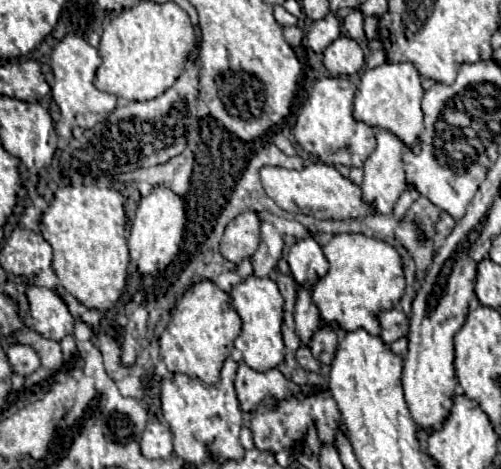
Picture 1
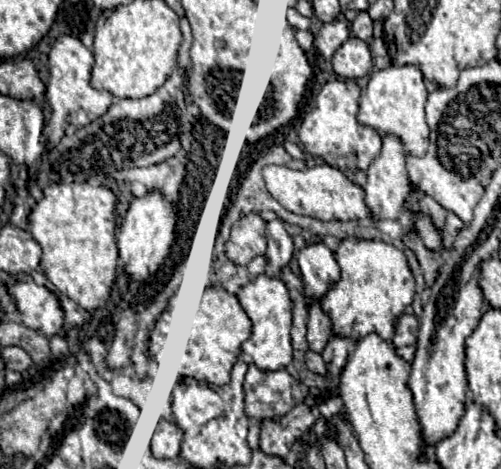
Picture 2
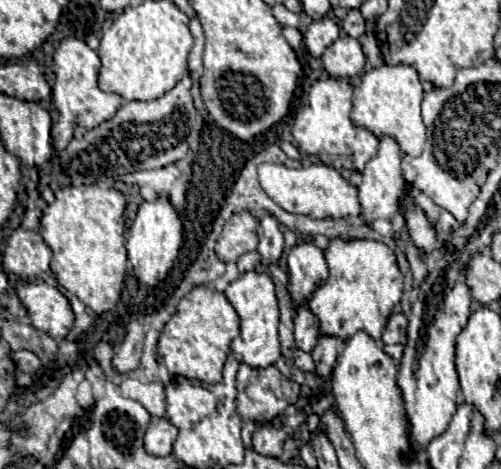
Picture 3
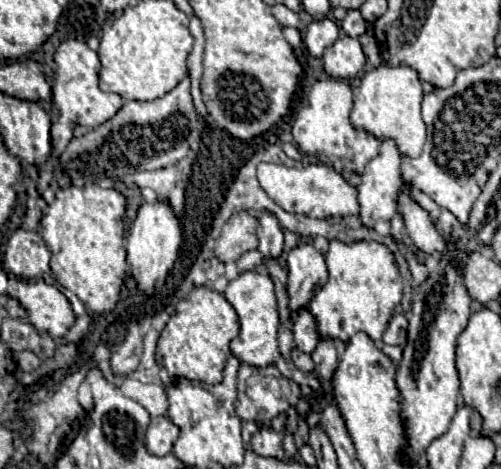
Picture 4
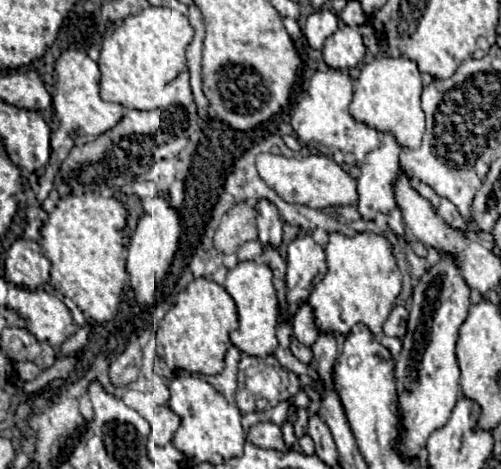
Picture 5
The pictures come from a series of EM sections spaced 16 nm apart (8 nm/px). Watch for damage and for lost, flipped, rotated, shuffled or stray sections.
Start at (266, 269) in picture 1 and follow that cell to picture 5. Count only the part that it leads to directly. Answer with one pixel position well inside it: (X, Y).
(271, 228)

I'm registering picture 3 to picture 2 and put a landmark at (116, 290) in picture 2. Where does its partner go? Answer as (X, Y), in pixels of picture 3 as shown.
(126, 292)

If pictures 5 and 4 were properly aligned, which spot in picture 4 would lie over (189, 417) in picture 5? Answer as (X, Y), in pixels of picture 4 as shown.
(189, 426)

